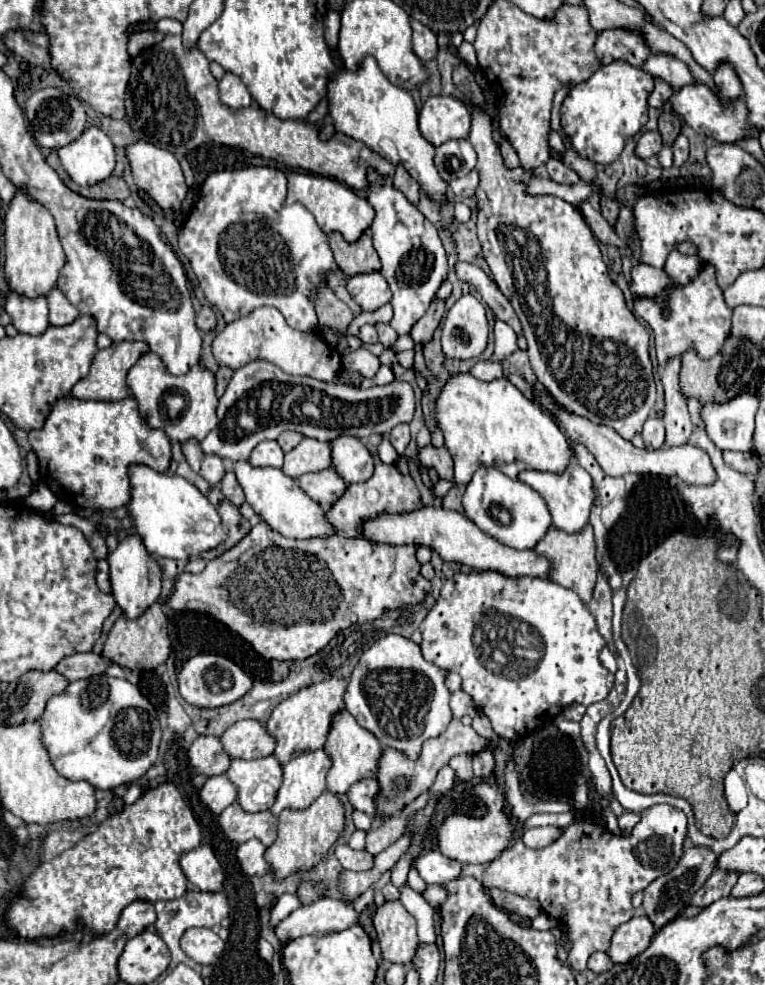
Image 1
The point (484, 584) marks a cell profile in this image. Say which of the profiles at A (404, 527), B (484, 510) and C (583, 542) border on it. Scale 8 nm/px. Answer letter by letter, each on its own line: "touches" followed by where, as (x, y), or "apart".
A: touches (510, 575)
B: apart
C: touches (569, 589)

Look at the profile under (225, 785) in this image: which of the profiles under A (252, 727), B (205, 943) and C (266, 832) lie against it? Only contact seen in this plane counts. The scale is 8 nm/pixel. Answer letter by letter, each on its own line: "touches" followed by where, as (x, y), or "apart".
A: apart
B: apart
C: touches (226, 807)

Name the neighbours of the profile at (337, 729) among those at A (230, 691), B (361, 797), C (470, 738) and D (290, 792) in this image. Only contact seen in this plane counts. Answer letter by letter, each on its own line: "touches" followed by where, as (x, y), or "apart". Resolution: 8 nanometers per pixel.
A: apart
B: touches (357, 780)
C: touches (377, 762)
D: touches (329, 766)

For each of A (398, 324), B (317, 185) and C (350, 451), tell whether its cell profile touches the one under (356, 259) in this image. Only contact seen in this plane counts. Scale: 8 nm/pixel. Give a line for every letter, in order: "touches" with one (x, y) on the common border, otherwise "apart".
A: touches (376, 252)
B: touches (345, 238)
C: apart

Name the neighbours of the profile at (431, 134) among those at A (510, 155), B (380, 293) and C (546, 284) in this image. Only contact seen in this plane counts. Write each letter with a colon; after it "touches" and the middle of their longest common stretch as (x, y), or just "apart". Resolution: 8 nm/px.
A: apart
B: apart
C: touches (470, 120)

